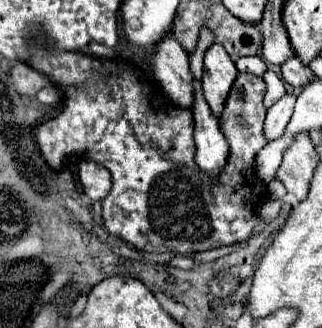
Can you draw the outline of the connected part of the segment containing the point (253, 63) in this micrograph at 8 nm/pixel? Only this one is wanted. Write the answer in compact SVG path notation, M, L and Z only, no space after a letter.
M250 56L250 58L238 58L236 68L238 68L238 72L250 72L250 74L262 76L268 66L260 56Z

